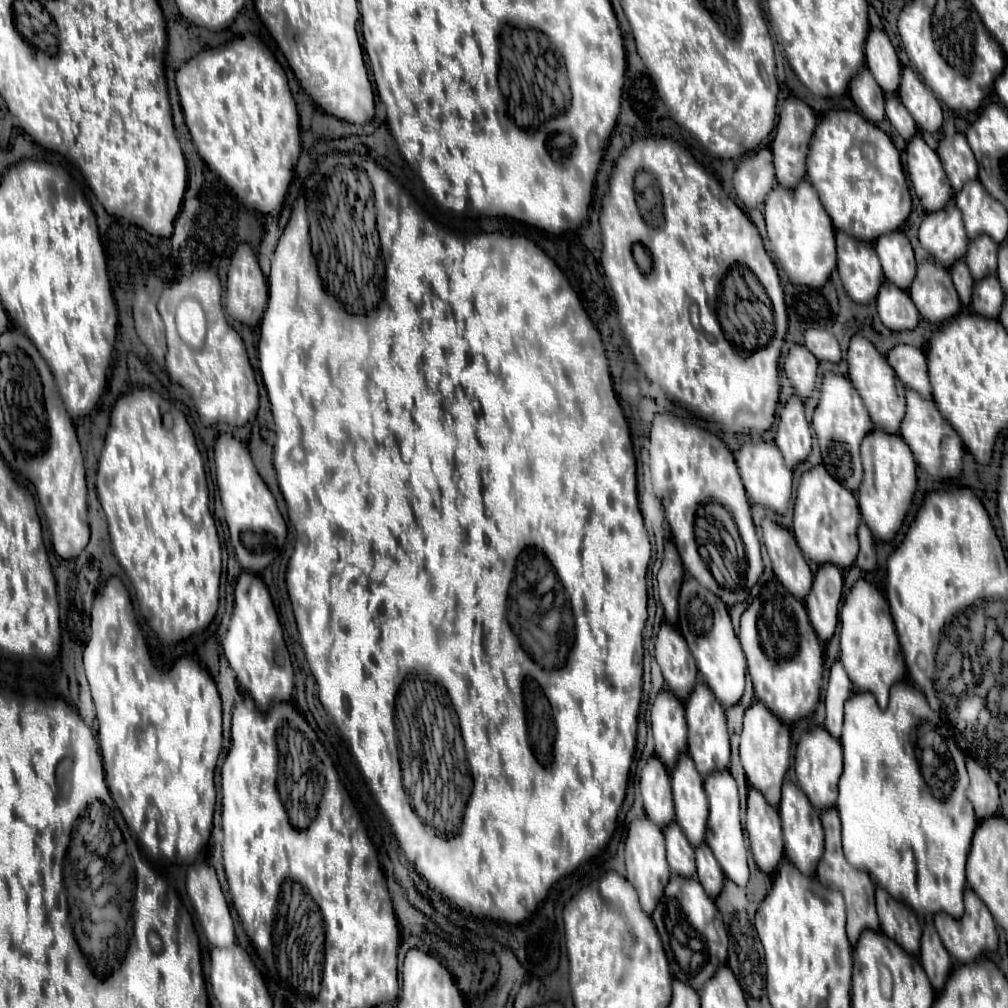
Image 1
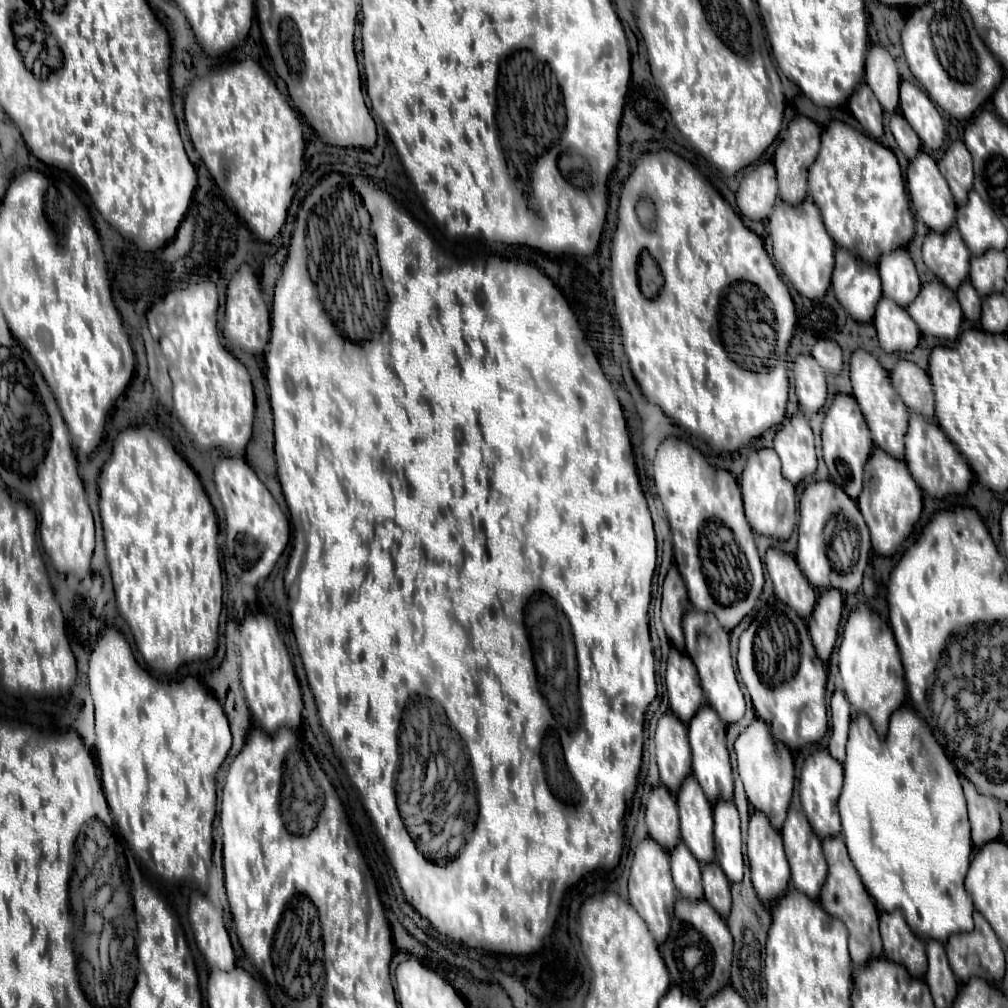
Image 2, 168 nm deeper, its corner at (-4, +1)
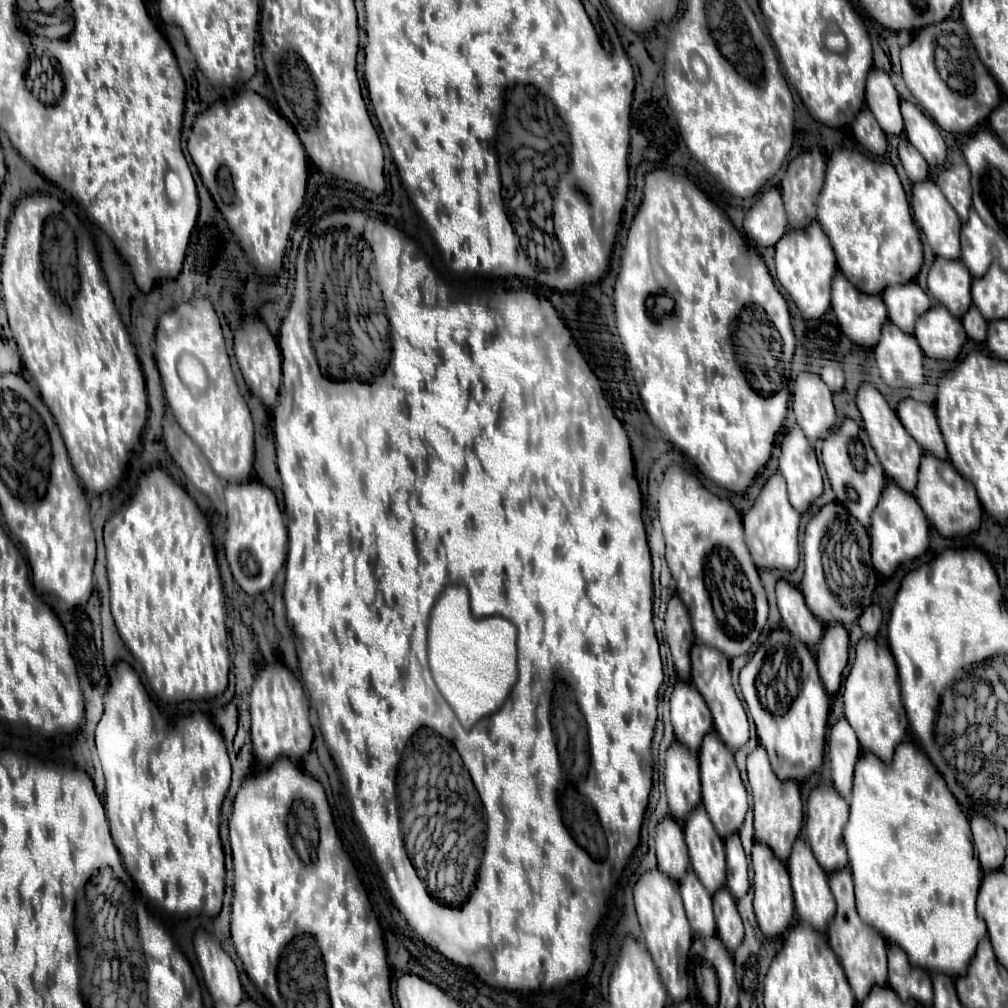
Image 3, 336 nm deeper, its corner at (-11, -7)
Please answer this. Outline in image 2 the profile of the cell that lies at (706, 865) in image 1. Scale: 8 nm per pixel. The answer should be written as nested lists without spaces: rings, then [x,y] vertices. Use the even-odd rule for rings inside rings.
[[[709,863],[701,865],[701,871],[703,871],[705,901],[719,913],[721,919],[727,919],[731,913],[731,893],[723,869],[717,863]]]

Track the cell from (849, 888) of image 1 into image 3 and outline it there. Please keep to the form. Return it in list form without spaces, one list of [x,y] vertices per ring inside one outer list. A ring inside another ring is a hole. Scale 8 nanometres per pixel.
[[[840,869],[840,873],[830,873],[830,889],[836,899],[836,917],[832,919],[832,925],[828,927],[828,941],[838,955],[848,983],[854,991],[856,1001],[860,1003],[872,985],[884,985],[888,981],[888,965],[886,965],[886,941],[876,933],[876,929],[868,929],[864,921],[860,921],[860,915],[856,913],[856,895],[854,895],[854,885],[852,885],[852,873],[850,869]]]

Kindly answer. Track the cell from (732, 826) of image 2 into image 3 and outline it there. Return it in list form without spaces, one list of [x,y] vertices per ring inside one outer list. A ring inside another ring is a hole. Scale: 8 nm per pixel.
[[[732,833],[732,837],[726,837],[724,845],[726,845],[726,875],[728,875],[726,887],[736,899],[740,899],[748,891],[748,861],[746,861],[746,853],[742,849],[738,833]]]

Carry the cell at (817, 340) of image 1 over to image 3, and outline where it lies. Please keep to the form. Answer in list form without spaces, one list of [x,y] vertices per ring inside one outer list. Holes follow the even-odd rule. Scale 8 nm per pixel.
[[[832,359],[832,361],[826,361],[826,365],[822,367],[820,377],[822,377],[824,383],[830,387],[832,393],[844,389],[844,369],[842,369],[842,363],[838,363],[838,361],[834,361],[834,359]]]

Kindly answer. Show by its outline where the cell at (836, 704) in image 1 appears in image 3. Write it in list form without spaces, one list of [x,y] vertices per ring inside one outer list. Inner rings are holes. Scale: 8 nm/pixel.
[[[842,717],[836,725],[830,729],[830,741],[828,741],[828,757],[832,765],[832,779],[836,789],[842,797],[850,797],[852,793],[852,773],[856,759],[860,757],[862,749],[858,743],[856,733],[852,733],[852,727]]]

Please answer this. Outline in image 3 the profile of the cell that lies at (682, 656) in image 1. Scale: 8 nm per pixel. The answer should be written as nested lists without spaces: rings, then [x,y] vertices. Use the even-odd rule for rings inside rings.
[[[678,679],[670,697],[670,715],[676,739],[690,751],[698,751],[702,737],[712,731],[712,713],[692,683]]]

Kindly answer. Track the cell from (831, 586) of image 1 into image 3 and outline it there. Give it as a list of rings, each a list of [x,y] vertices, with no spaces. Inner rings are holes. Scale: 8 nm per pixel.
[[[826,625],[816,649],[816,663],[828,695],[840,689],[842,671],[848,665],[848,633],[844,625]]]

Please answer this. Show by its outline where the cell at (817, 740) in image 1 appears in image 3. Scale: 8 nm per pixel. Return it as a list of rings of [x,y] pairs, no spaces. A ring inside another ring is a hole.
[[[832,783],[816,785],[806,803],[806,837],[812,845],[812,851],[826,873],[842,869],[848,865],[848,855],[844,853],[844,825],[848,823],[848,803]]]

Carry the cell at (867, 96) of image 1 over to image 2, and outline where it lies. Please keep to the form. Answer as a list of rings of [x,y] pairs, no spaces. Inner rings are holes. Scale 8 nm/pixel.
[[[861,83],[857,93],[849,99],[849,109],[871,139],[879,139],[883,135],[883,109],[865,83]]]

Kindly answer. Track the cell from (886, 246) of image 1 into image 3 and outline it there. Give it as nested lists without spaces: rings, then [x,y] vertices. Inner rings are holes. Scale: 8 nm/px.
[[[916,281],[890,285],[888,289],[884,289],[882,299],[888,307],[888,319],[906,333],[912,333],[916,319],[930,309],[930,299]]]

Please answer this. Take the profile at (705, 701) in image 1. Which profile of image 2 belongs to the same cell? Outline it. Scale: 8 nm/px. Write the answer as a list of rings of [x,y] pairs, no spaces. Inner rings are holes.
[[[703,705],[697,711],[697,717],[689,721],[689,743],[691,743],[691,753],[693,753],[693,775],[699,781],[699,785],[705,791],[705,797],[711,803],[717,801],[731,801],[733,799],[733,771],[731,771],[731,761],[729,761],[729,751],[725,745],[725,725],[721,725],[721,719],[709,705]]]

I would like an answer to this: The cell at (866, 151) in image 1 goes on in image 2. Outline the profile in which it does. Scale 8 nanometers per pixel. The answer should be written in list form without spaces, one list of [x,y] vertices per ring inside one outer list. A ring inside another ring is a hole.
[[[833,121],[821,135],[821,151],[815,163],[809,167],[809,195],[813,203],[819,207],[823,215],[823,223],[831,239],[847,249],[849,253],[857,255],[869,265],[875,265],[883,253],[903,249],[911,243],[915,235],[913,227],[913,213],[909,209],[909,197],[905,193],[905,183],[901,175],[901,167],[897,157],[865,133],[849,127],[847,123]]]

